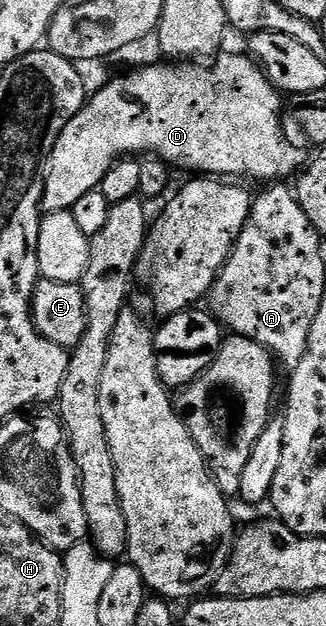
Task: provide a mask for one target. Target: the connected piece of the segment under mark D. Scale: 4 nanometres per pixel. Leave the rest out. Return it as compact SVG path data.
M222 53L212 64L194 64L192 61L185 60L180 64L165 64L169 66L145 66L142 70L133 70L130 74L125 74L122 78L117 78L114 82L107 83L102 90L97 90L94 94L92 91L91 97L86 101L82 110L69 121L67 128L63 128L63 132L51 152L47 169L45 170L45 195L41 201L42 211L45 214L54 214L60 210L72 210L75 200L79 200L82 196L87 196L87 192L100 187L103 176L107 176L107 172L112 168L114 162L130 156L156 156L160 161L169 163L170 167L178 168L177 166L182 166L185 170L197 170L193 172L201 176L228 176L233 180L241 180L241 177L246 174L249 178L258 178L259 181L265 182L261 184L273 184L278 180L289 180L285 179L289 177L292 179L306 165L307 157L305 158L304 152L299 147L292 146L292 144L297 144L290 141L287 134L287 139L285 139L285 134L281 131L281 118L283 122L283 110L281 114L282 91L273 85L265 71L257 65L256 61L248 53L224 54Z

